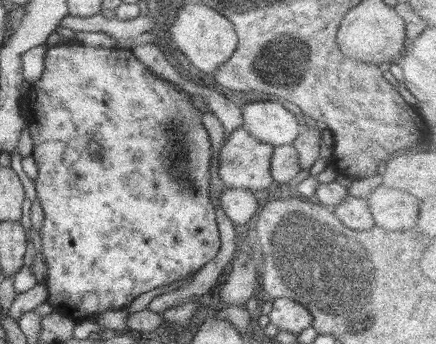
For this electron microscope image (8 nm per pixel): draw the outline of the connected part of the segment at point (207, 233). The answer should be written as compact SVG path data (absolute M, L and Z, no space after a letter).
M83 43L55 45L45 52L44 65L42 77L31 84L28 90L25 119L33 138L32 156L38 169L35 189L44 213L40 238L43 243L41 251L47 265L46 287L49 295L46 302L55 312L80 321L103 311L124 309L141 293L185 280L219 253L221 241L217 213L209 199L211 142L201 122L201 111L195 107L197 104L189 93L183 87L175 87L175 83L165 81L151 72L133 55L131 49L117 48L115 45L112 48L90 47Z

